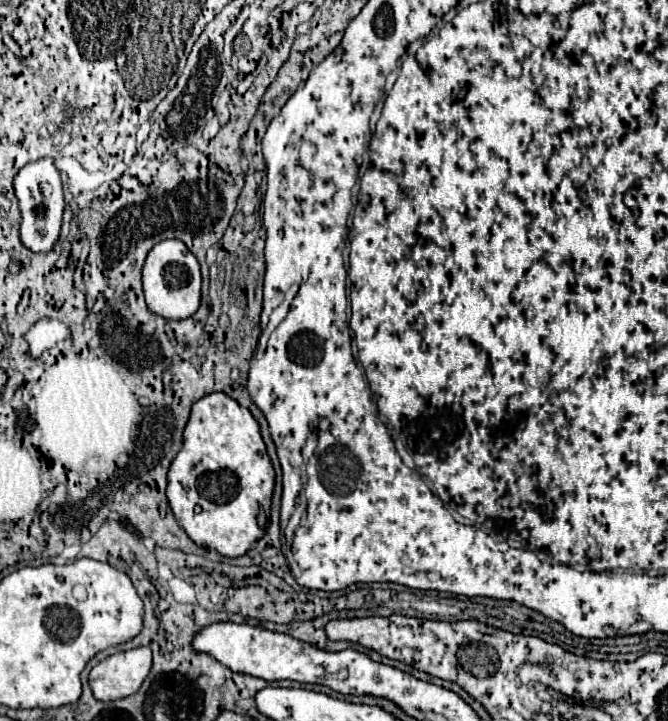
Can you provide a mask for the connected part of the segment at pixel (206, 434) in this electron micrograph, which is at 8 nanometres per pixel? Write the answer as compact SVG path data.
M210 393L192 405L188 425L184 429L184 443L168 471L168 503L176 521L188 533L188 537L206 549L216 549L224 557L244 555L254 541L264 535L258 523L258 511L270 509L274 489L274 467L266 453L266 445L260 435L260 425L252 413L238 405L226 393Z

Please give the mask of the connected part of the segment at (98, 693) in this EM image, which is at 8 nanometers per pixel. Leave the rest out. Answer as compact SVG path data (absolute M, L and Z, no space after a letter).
M148 647L114 653L90 671L90 689L98 701L124 699L140 689L150 671L150 665L152 651Z

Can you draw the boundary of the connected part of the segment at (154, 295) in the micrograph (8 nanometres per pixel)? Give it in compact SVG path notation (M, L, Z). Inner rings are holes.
M168 239L154 245L142 269L144 297L148 309L164 319L188 319L200 307L200 265L180 239Z

